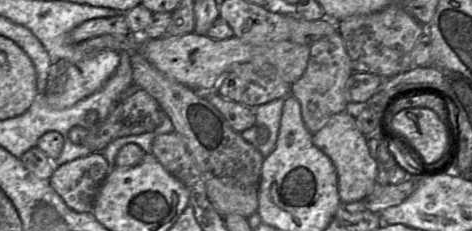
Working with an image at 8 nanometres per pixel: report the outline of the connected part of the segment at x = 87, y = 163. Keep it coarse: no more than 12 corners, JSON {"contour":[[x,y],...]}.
{"contour":[[94,152],[57,167],[50,184],[70,209],[93,212],[110,170]]}

